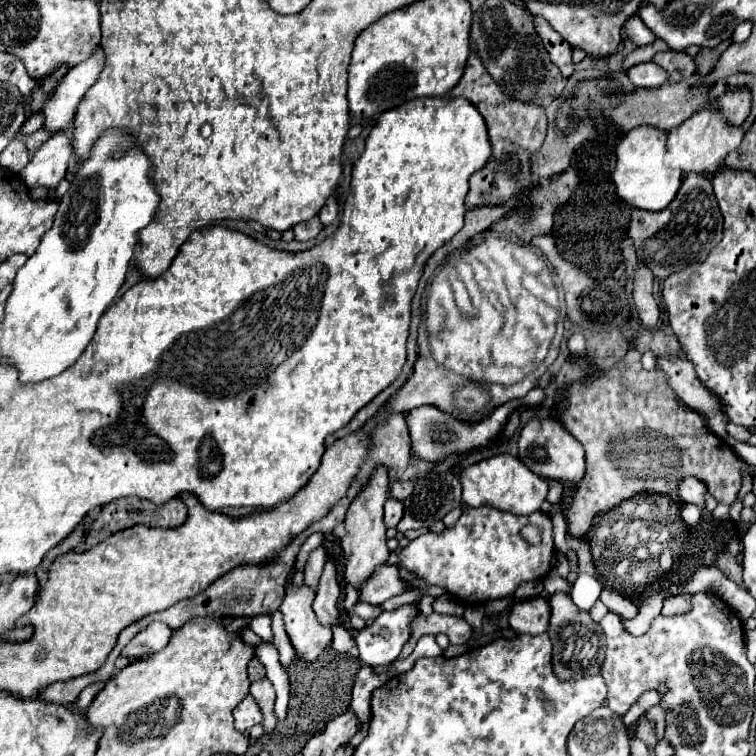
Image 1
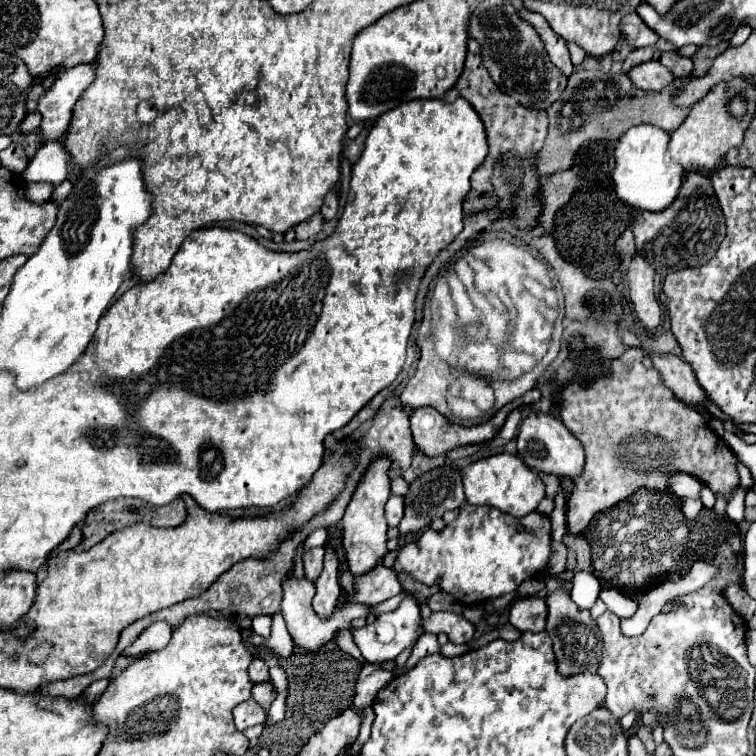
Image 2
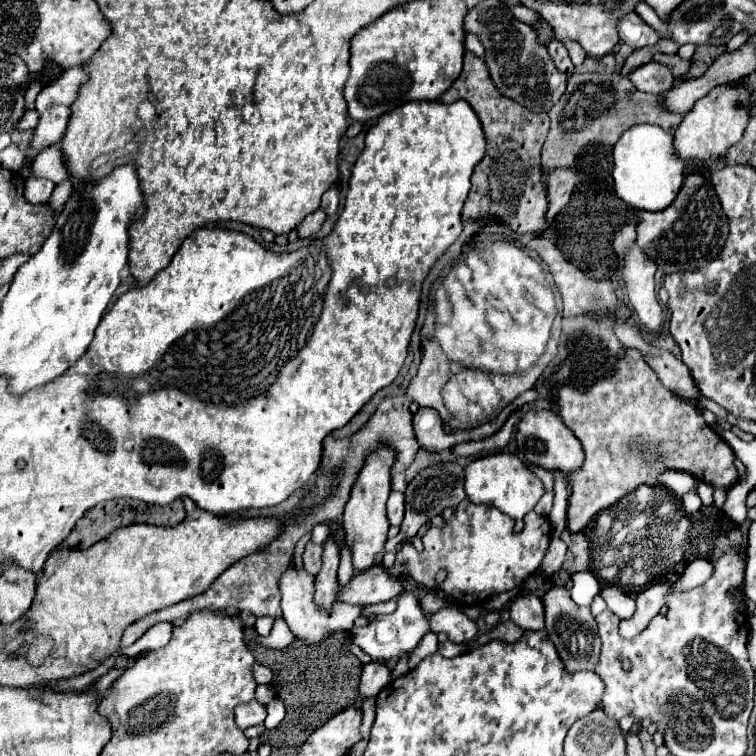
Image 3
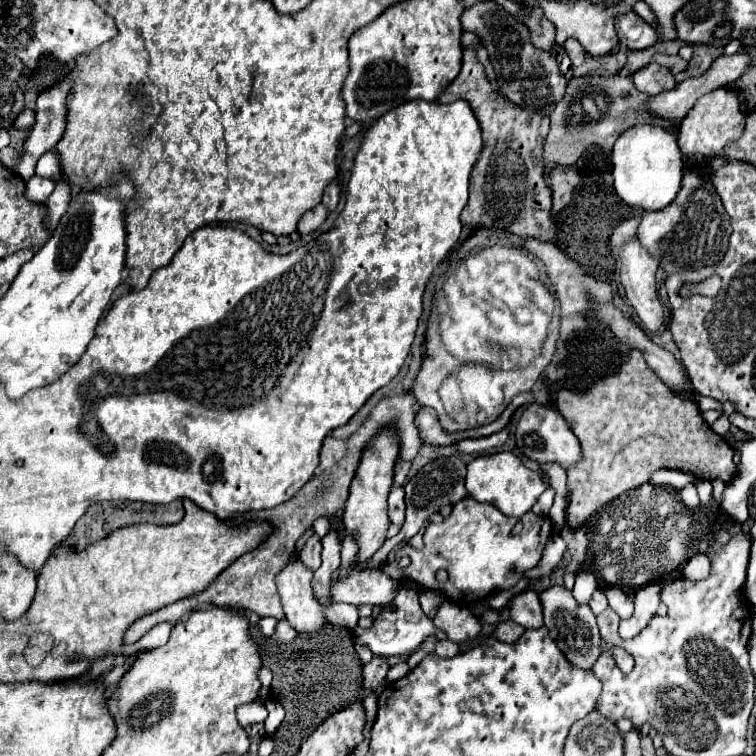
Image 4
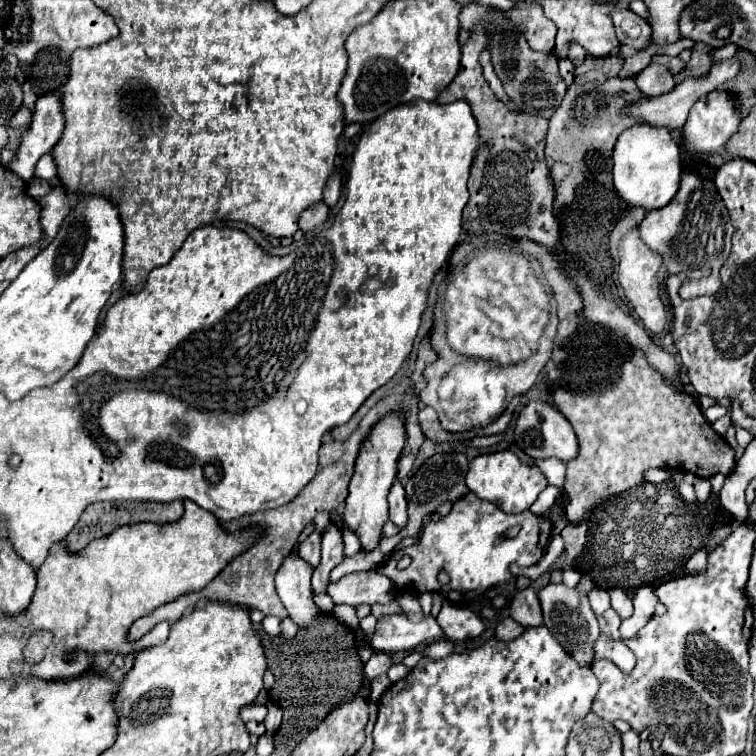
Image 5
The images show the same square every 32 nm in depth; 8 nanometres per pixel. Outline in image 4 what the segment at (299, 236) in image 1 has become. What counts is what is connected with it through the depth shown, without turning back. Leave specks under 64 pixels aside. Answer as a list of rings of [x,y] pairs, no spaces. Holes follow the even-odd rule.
[[[318,204],[314,210],[310,210],[310,212],[306,212],[306,214],[302,216],[302,220],[298,222],[298,232],[300,232],[302,236],[312,234],[314,230],[320,228],[320,224],[326,220],[326,216],[328,216],[326,208],[324,208],[322,204]]]

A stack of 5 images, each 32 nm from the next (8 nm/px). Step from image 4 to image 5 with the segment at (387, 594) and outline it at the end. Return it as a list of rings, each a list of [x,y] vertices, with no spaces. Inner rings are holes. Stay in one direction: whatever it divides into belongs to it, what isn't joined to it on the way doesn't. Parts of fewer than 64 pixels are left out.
[[[378,570],[352,572],[340,578],[338,582],[328,584],[328,596],[334,600],[334,604],[388,604],[392,602],[394,594],[394,584]]]

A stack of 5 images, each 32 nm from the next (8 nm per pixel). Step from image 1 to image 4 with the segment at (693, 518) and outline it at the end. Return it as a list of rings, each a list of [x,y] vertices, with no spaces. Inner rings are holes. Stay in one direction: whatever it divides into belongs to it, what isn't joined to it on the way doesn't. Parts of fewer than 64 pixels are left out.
[[[688,486],[686,490],[682,490],[682,500],[688,508],[698,508],[700,506],[700,498],[696,494],[696,486]]]

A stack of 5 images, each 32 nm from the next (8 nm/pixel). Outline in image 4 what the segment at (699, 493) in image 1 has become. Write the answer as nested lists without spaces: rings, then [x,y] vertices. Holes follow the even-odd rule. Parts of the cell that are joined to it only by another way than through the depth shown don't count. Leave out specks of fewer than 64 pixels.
[[[658,470],[652,476],[652,482],[662,482],[662,484],[670,484],[674,490],[684,490],[686,486],[694,484],[694,478],[690,474],[678,472],[678,470]]]

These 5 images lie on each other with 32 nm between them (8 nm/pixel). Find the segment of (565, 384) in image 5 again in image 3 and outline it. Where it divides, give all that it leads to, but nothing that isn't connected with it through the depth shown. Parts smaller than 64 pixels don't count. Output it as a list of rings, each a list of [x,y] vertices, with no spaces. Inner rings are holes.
[[[628,348],[620,358],[608,354],[574,354],[572,376],[558,392],[560,416],[564,424],[582,442],[586,460],[582,468],[568,476],[572,494],[568,498],[568,530],[580,532],[584,526],[604,508],[616,504],[620,496],[634,492],[640,484],[660,486],[658,480],[664,470],[682,470],[708,482],[724,492],[738,482],[738,470],[734,466],[734,452],[718,436],[698,412],[698,408],[686,400],[680,400],[674,392],[664,388],[656,372],[644,362],[640,350]]]

